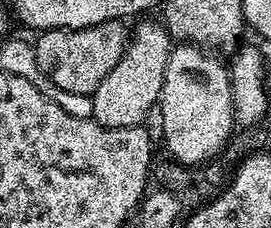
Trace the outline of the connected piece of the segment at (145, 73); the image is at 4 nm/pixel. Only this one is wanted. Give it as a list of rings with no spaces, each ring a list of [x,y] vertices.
[[[146,18],[144,21],[146,23],[141,23],[136,28],[135,26],[132,28],[130,37],[129,37],[129,46],[125,48],[125,52],[123,53],[123,57],[119,61],[119,65],[115,65],[115,69],[111,69],[111,73],[107,73],[107,77],[103,77],[103,81],[99,85],[99,89],[95,89],[92,93],[93,96],[93,119],[99,125],[103,125],[104,127],[110,127],[111,129],[123,129],[124,127],[140,127],[146,121],[145,118],[149,115],[149,110],[156,108],[158,106],[161,90],[163,89],[163,77],[165,76],[165,62],[169,59],[169,52],[171,50],[171,40],[169,38],[168,31],[165,30],[164,22],[158,21],[157,23],[153,19]]]

